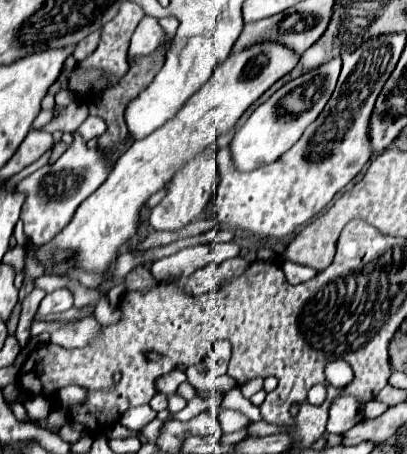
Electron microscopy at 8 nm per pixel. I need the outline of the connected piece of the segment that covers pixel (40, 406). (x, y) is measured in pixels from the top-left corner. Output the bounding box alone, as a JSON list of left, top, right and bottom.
[24,397,53,422]

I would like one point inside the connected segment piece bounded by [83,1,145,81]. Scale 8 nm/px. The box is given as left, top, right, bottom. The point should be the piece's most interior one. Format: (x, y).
(110, 56)

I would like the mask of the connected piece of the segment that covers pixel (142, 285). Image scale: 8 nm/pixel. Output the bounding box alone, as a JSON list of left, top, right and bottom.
[125,267,155,291]

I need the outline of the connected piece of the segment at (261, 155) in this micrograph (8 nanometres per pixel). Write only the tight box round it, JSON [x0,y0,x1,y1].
[231,57,341,171]

